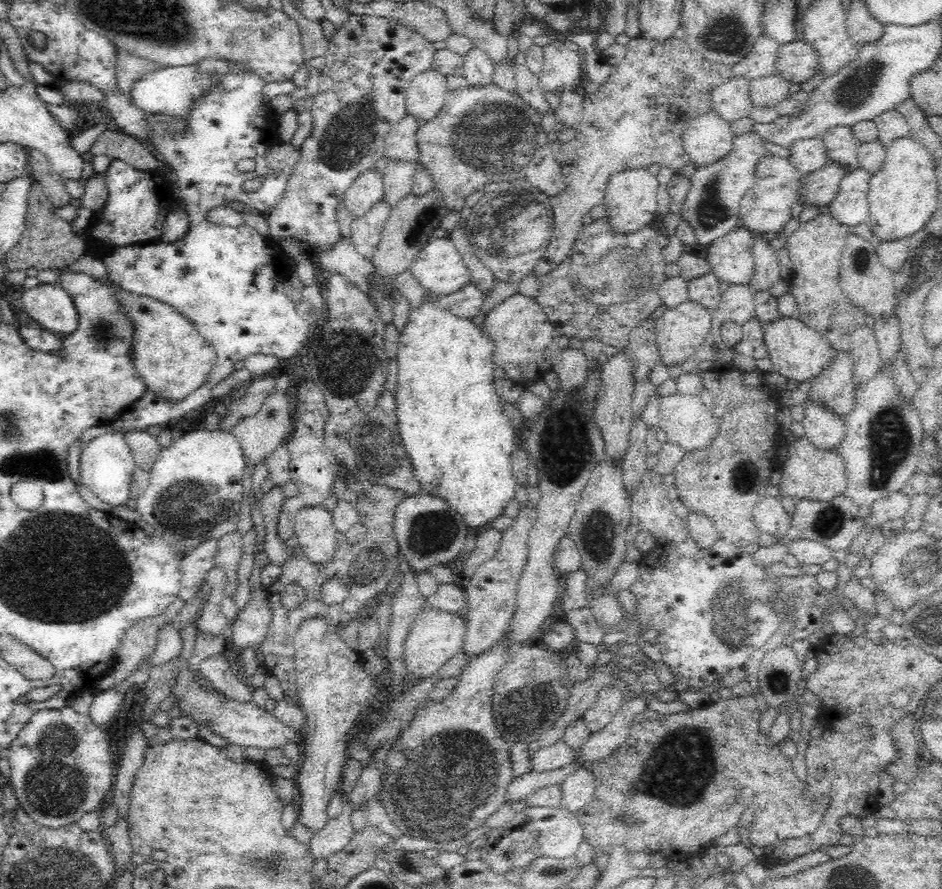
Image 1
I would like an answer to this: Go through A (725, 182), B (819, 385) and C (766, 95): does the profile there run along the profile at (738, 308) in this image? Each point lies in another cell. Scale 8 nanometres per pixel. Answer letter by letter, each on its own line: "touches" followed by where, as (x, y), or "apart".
A: apart
B: apart
C: apart

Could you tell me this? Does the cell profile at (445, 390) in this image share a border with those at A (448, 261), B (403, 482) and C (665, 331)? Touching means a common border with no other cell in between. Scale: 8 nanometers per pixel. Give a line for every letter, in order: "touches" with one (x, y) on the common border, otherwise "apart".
A: touches (434, 294)
B: touches (405, 448)
C: apart

